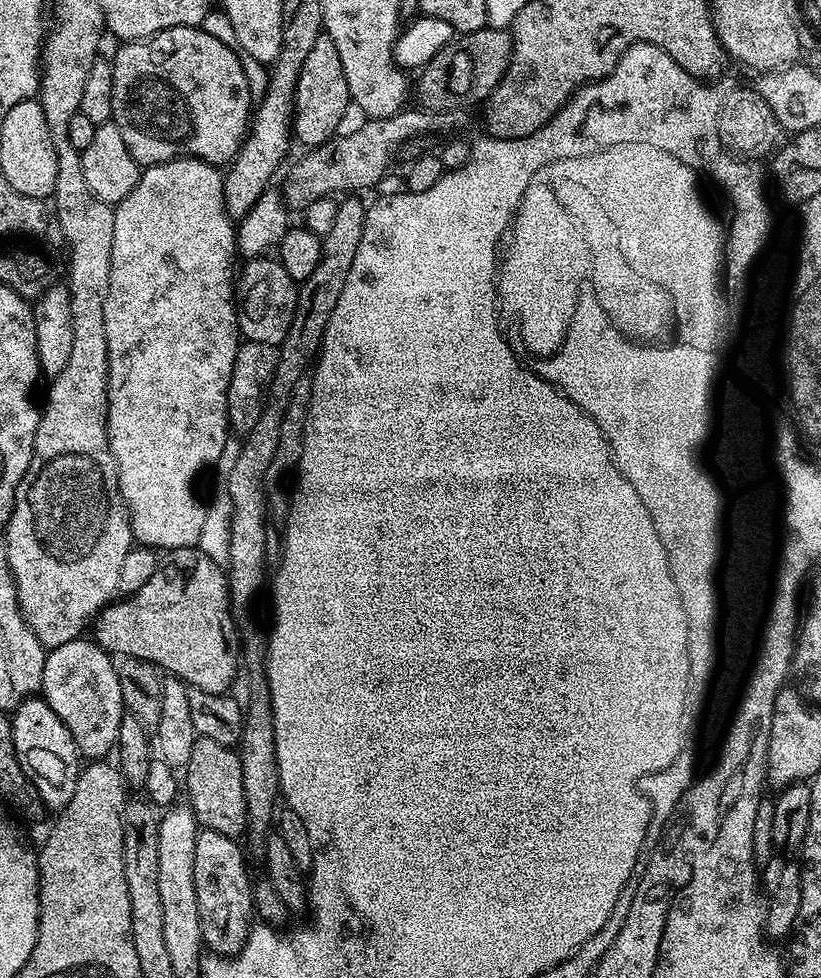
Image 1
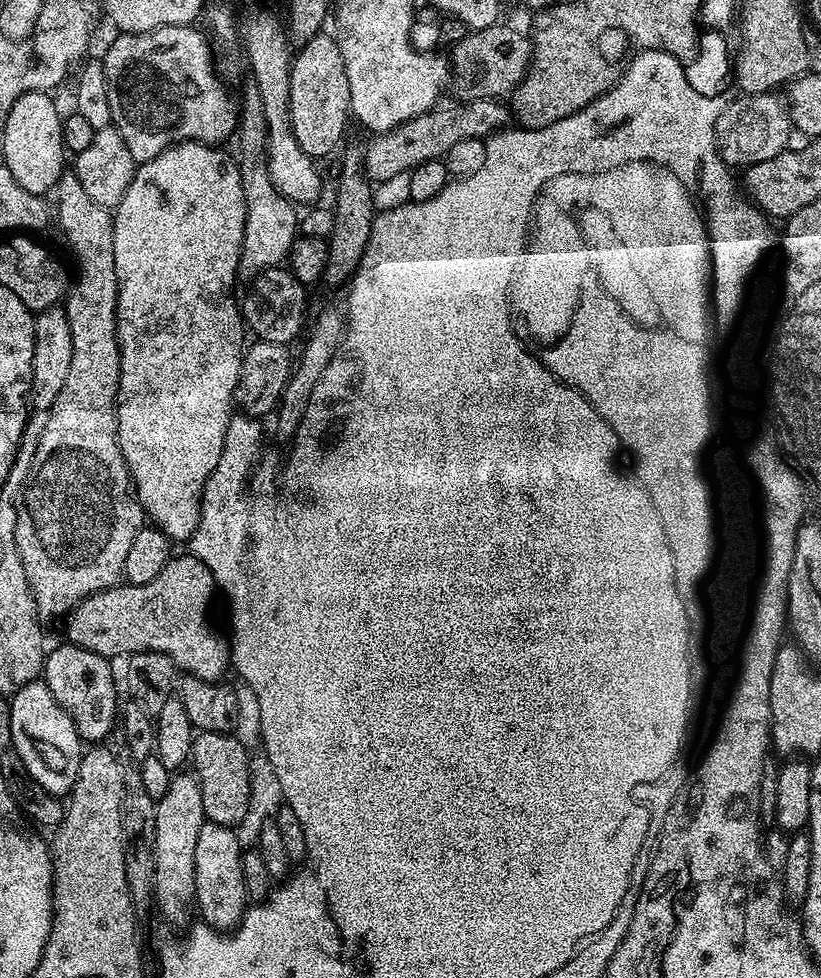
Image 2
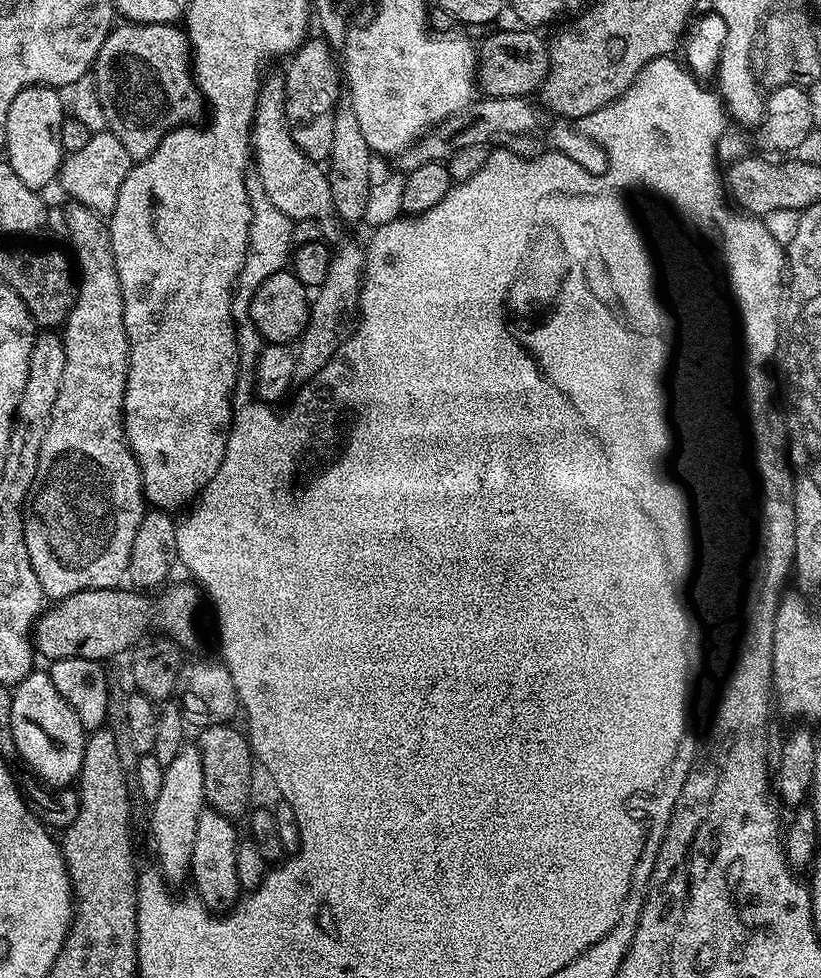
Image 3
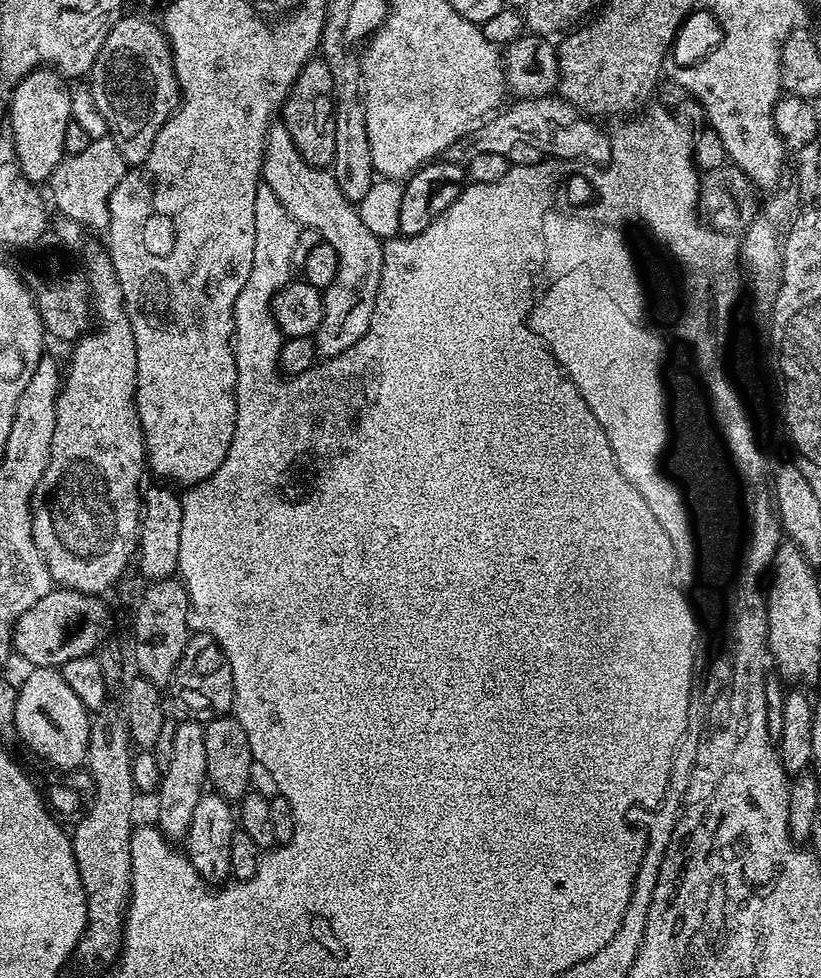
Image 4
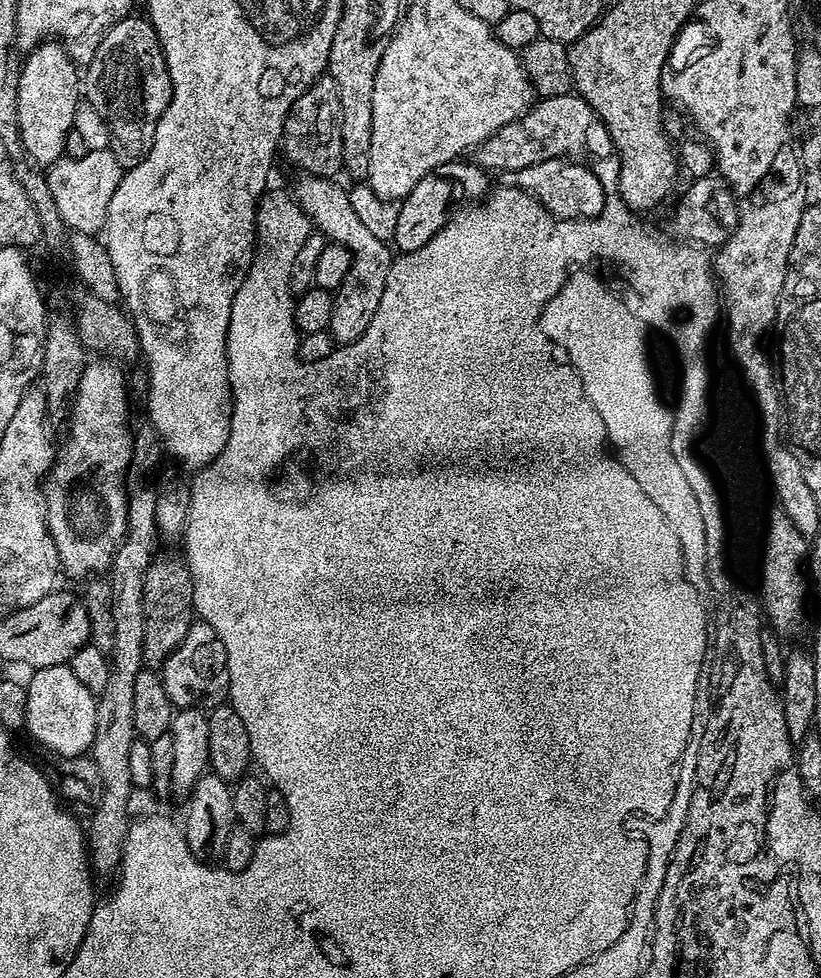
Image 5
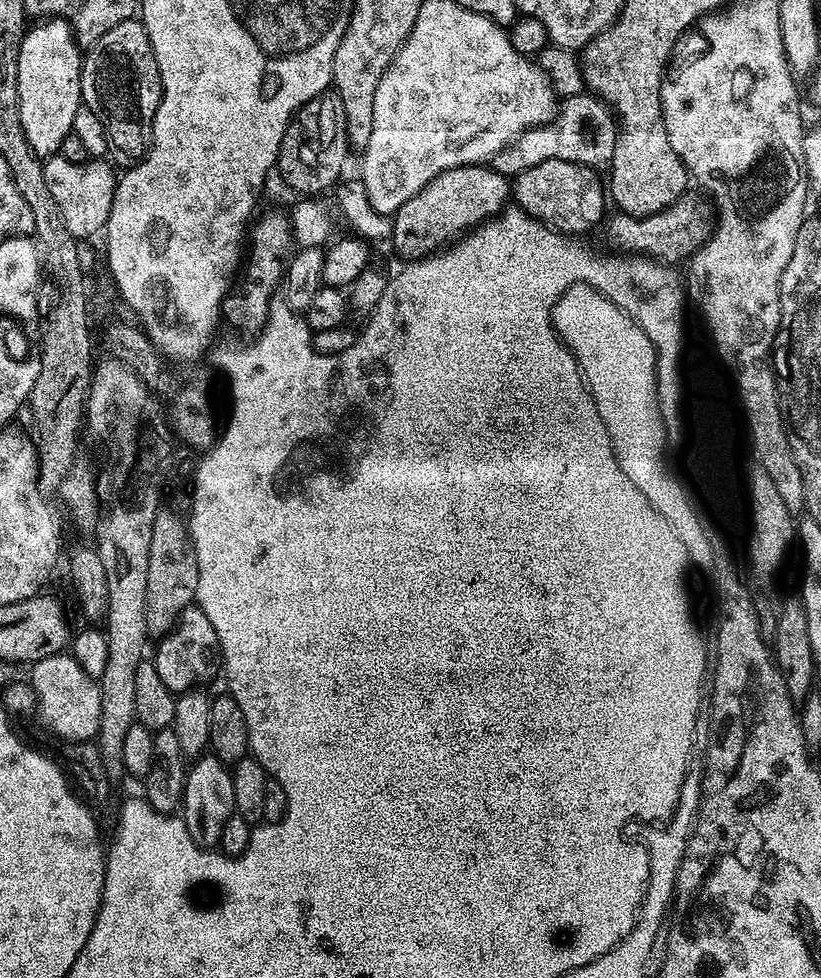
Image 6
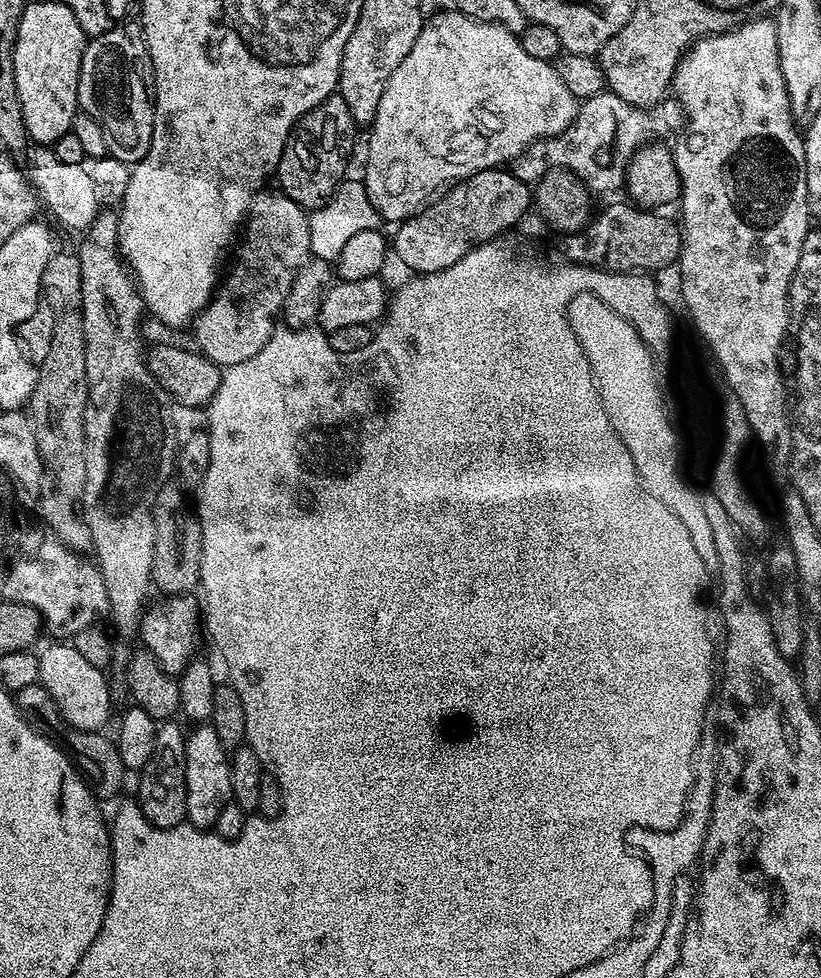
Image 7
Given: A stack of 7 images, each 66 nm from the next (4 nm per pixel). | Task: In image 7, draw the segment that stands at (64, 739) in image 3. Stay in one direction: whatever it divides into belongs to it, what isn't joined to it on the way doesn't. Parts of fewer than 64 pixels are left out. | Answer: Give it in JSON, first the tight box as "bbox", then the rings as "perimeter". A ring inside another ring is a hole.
{"bbox":[39,642,112,732],"perimeter":[[[52,642],[45,652],[39,653],[39,683],[54,698],[58,710],[70,726],[87,732],[99,732],[107,729],[108,719],[112,716],[112,692],[108,689],[105,669],[86,662],[82,654],[78,654],[75,643]]]}

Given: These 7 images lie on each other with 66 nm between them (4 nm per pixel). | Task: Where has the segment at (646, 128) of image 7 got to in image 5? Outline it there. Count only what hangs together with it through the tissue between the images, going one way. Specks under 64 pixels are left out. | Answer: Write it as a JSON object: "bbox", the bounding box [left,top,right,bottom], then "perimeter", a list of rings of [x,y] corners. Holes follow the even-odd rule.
{"bbox":[474,94,613,174],"perimeter":[[[569,94],[537,99],[524,115],[502,126],[489,140],[478,145],[474,149],[474,160],[485,170],[499,168],[502,172],[513,174],[523,167],[547,160],[586,158],[582,156],[604,160],[608,155],[613,155],[613,152],[612,135],[600,121],[597,112],[582,97]]]}

